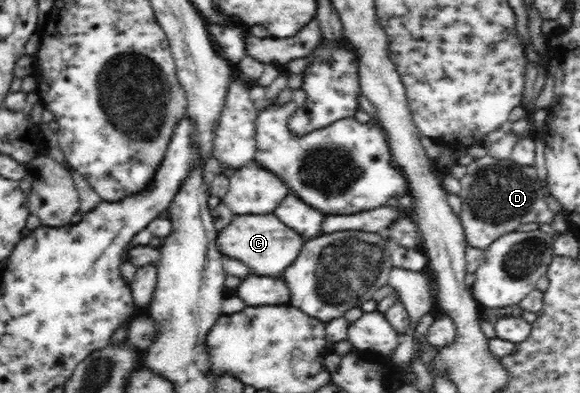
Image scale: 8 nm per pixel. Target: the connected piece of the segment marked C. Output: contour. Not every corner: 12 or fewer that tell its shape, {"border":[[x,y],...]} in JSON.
{"border":[[274,213],[234,215],[222,255],[281,277],[301,237]]}

